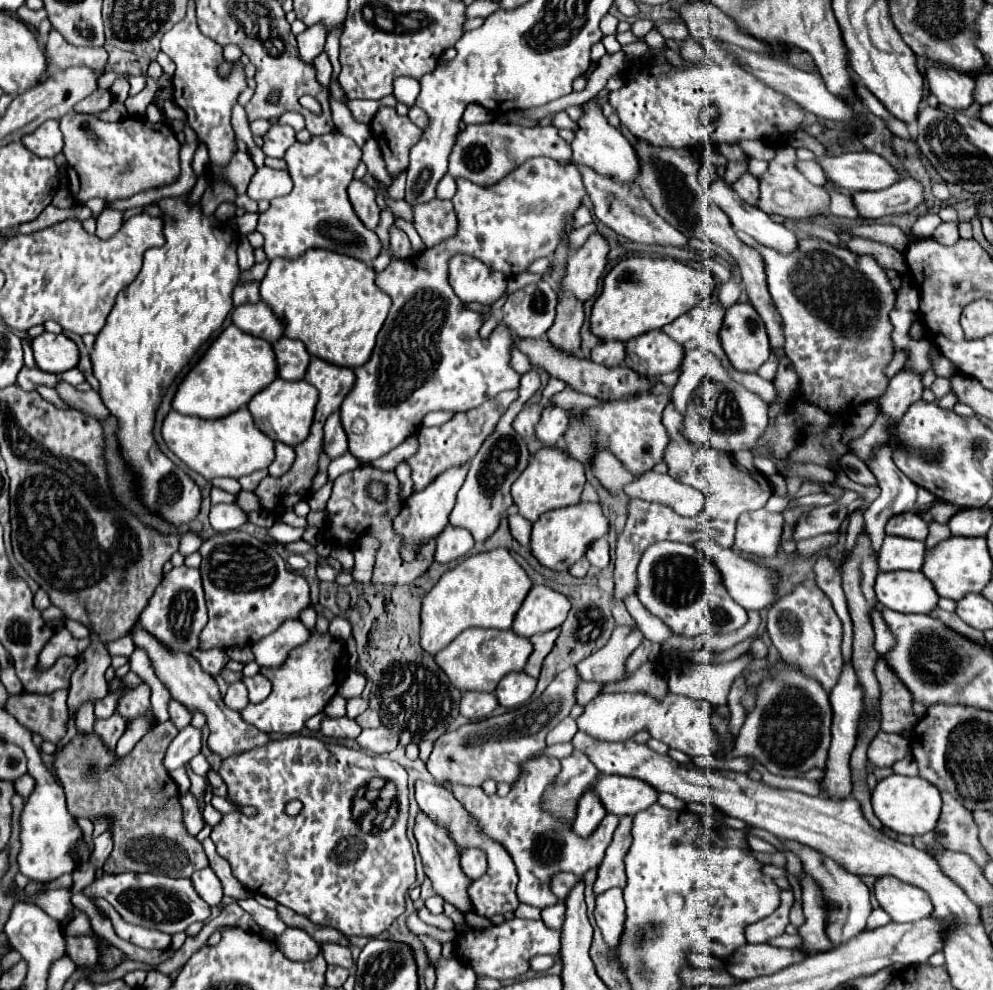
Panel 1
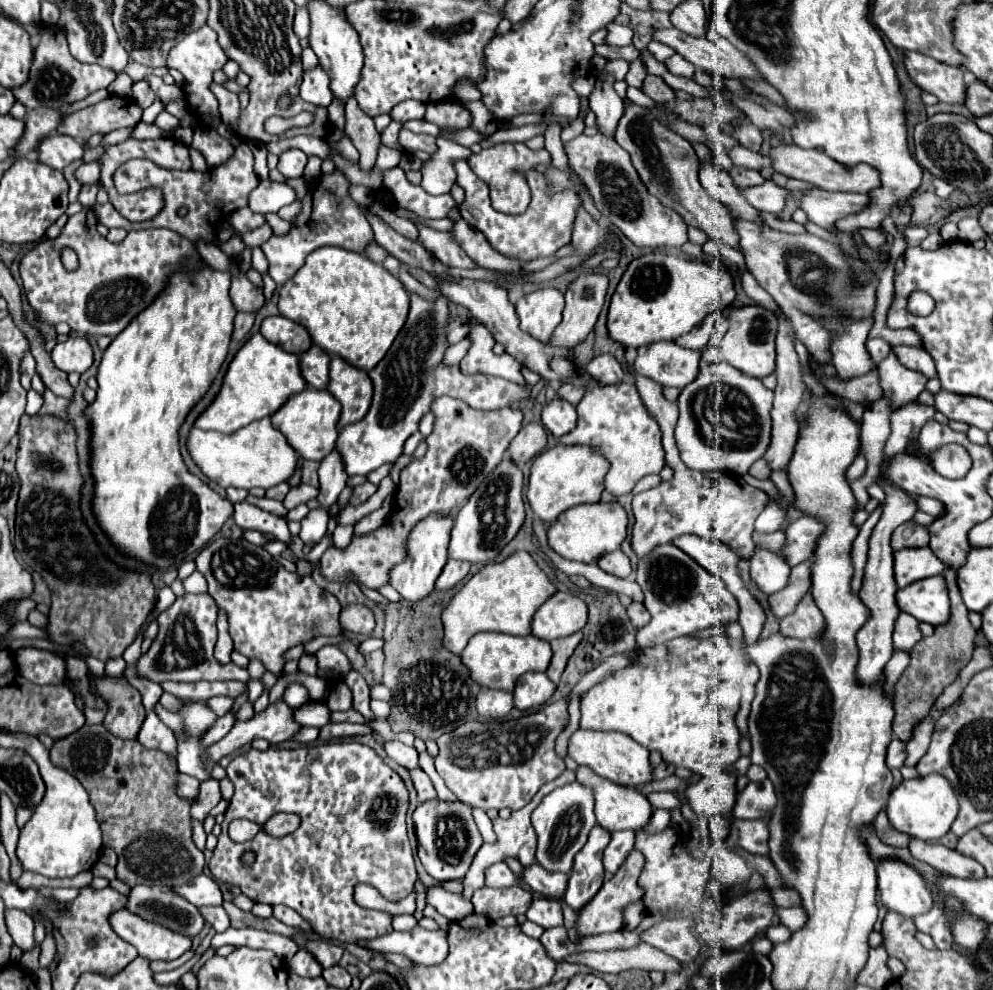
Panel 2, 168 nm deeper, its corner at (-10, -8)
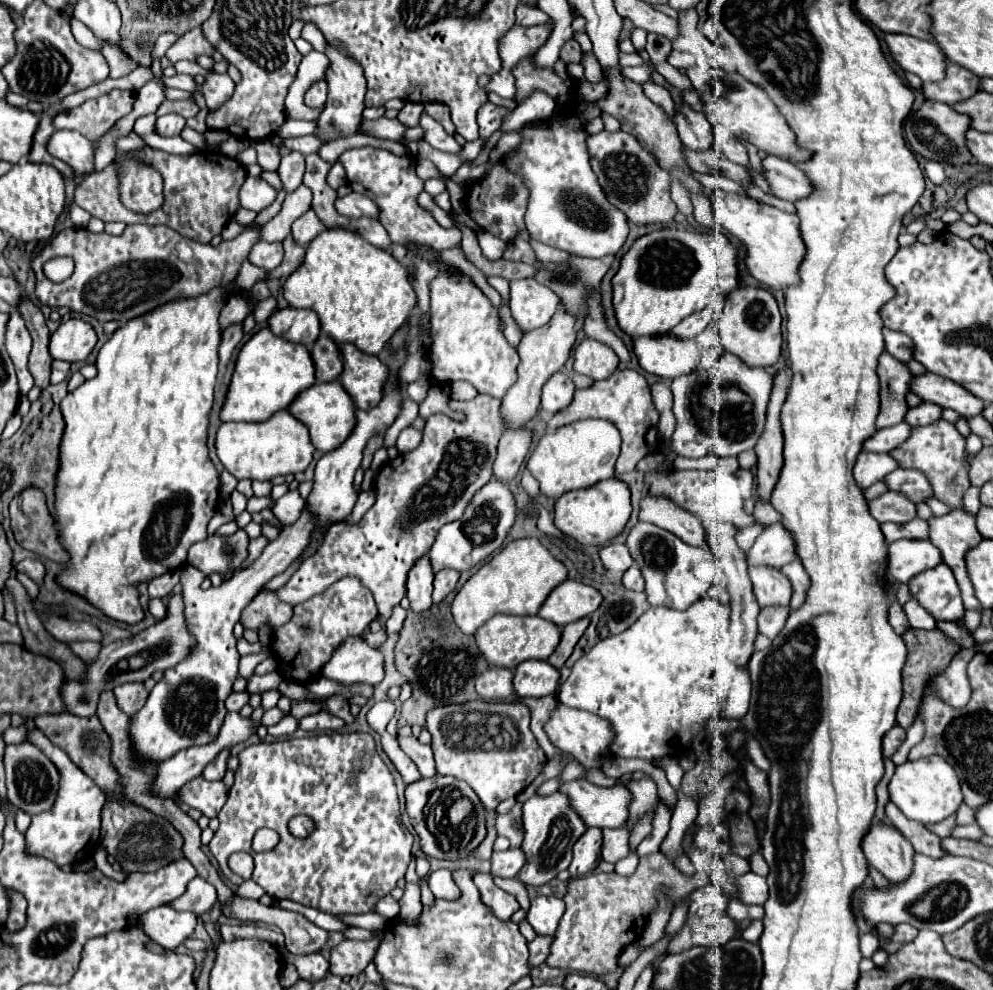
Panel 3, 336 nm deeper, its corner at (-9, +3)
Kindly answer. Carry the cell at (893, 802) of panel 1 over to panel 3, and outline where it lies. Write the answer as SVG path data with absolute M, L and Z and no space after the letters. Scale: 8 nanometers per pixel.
M929 756L915 762L907 760L903 766L897 766L889 782L889 796L891 802L897 804L907 818L921 824L943 822L947 816L955 814L963 802L959 778L955 770L941 756Z

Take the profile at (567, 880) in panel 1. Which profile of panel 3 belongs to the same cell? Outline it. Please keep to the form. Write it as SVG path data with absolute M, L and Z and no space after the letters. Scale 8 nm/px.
M511 848L505 852L493 852L491 874L499 878L515 878L525 864L525 852L521 848Z

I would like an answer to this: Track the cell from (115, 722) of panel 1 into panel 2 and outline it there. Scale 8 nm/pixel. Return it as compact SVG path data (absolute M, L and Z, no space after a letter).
M96 675L94 685L98 695L110 707L104 717L104 727L122 739L136 739L146 719L146 709L138 689L134 689L124 675Z

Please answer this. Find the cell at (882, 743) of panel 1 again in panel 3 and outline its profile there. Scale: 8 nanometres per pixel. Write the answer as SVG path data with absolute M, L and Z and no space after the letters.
M893 726L883 738L883 756L891 758L903 740L905 740L905 730L901 726Z

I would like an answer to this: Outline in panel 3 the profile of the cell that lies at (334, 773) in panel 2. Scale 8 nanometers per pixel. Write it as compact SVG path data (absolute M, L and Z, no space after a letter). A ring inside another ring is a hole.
M335 732L317 738L285 740L285 742L259 742L239 752L239 768L235 770L235 784L229 790L229 798L221 808L219 830L209 842L209 850L217 860L221 872L233 884L241 884L243 878L227 868L229 854L241 850L249 852L255 860L251 880L257 882L271 898L289 898L293 902L313 906L333 916L343 914L367 914L373 912L377 902L391 894L397 882L405 876L411 862L413 836L401 826L397 786L391 770L377 754L377 746L371 734L361 732ZM305 814L313 820L315 828L309 836L297 838L289 832L289 820ZM259 828L271 828L279 834L279 844L269 852L255 852L251 848L253 834Z

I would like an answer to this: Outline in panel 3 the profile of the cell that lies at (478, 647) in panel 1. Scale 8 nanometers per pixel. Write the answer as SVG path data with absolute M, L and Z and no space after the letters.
M493 616L475 632L477 648L483 652L489 666L511 668L511 670L515 666L509 666L509 664L521 664L529 658L547 660L553 654L555 646L559 644L559 638L561 638L559 626L547 622L539 616Z

